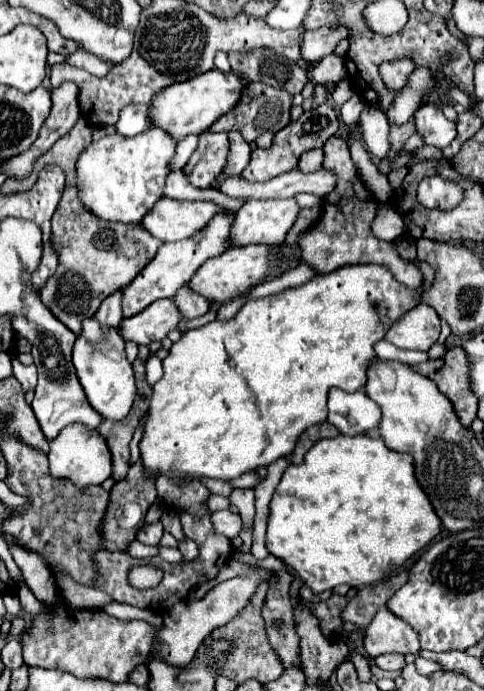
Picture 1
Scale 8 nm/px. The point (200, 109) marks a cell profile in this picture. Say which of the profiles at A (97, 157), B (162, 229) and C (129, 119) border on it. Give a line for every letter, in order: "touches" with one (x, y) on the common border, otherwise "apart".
A: touches (165, 132)
B: apart
C: touches (149, 116)

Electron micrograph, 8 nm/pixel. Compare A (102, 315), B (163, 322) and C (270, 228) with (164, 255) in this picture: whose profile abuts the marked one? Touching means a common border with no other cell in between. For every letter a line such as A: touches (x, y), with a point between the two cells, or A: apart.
A: touches (120, 304)
B: touches (147, 306)
C: touches (231, 228)

